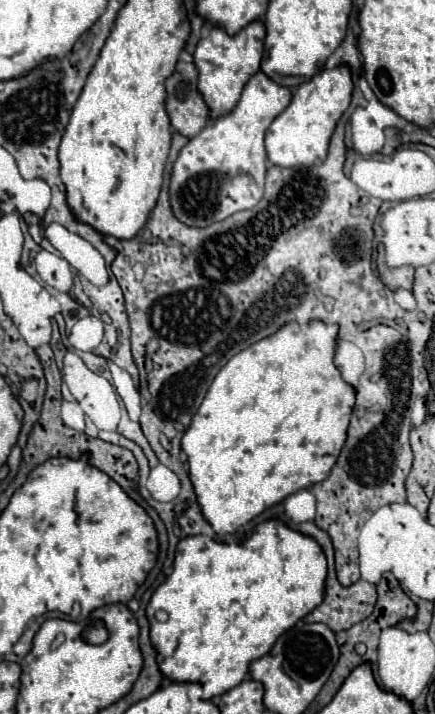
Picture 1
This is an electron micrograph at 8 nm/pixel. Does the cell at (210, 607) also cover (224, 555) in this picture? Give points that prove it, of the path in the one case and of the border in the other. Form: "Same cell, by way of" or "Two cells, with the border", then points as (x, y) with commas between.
Same cell, by way of (225, 576)

